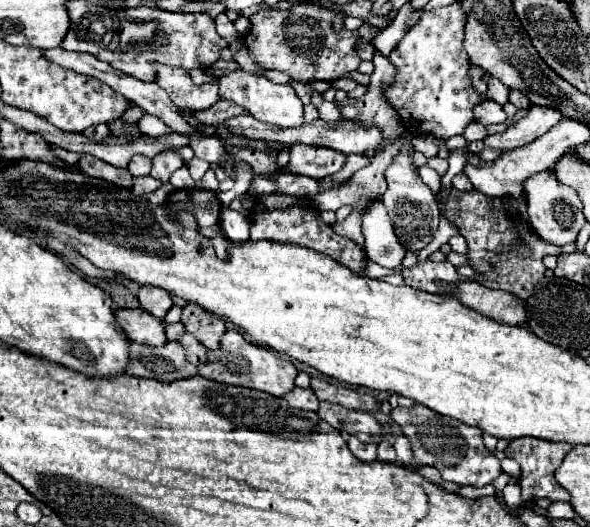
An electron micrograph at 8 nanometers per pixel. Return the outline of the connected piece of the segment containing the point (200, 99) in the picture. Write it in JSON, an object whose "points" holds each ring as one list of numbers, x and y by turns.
{"points":[[153,64,157,70,157,78,155,82,169,94,169,98,173,100,173,104,179,110,191,108,193,112,197,110,205,110,209,106,213,106,213,102,219,100,219,82,207,82,201,86,195,86,189,78,189,74,183,68,177,66,167,66,167,64]]}

